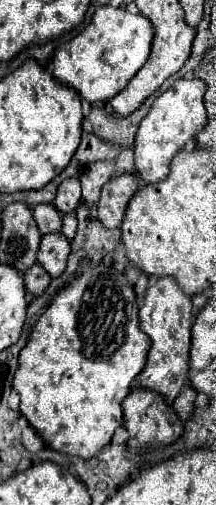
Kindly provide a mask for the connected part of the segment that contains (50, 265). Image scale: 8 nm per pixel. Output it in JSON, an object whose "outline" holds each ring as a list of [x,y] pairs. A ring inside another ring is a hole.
{"outline":[[[61,233],[43,235],[37,261],[45,267],[45,271],[49,271],[51,277],[59,277],[65,271],[67,255],[69,255],[69,241]]]}

